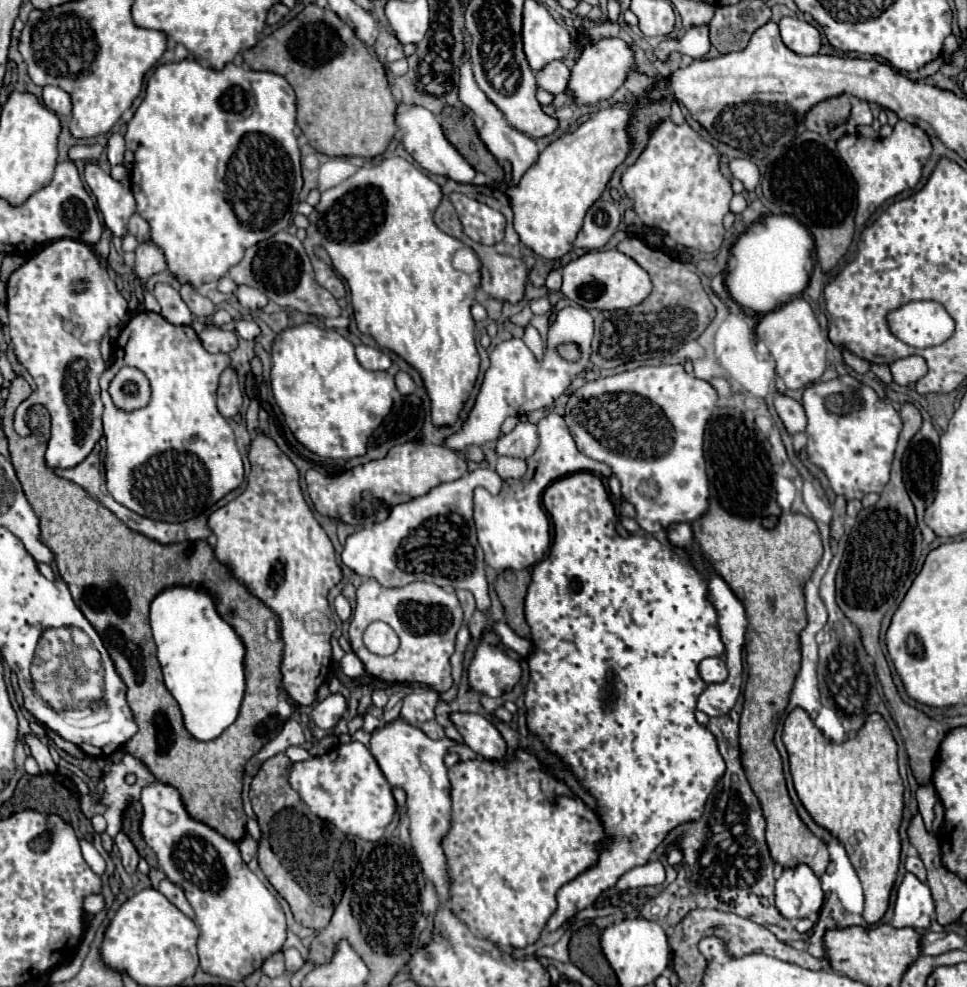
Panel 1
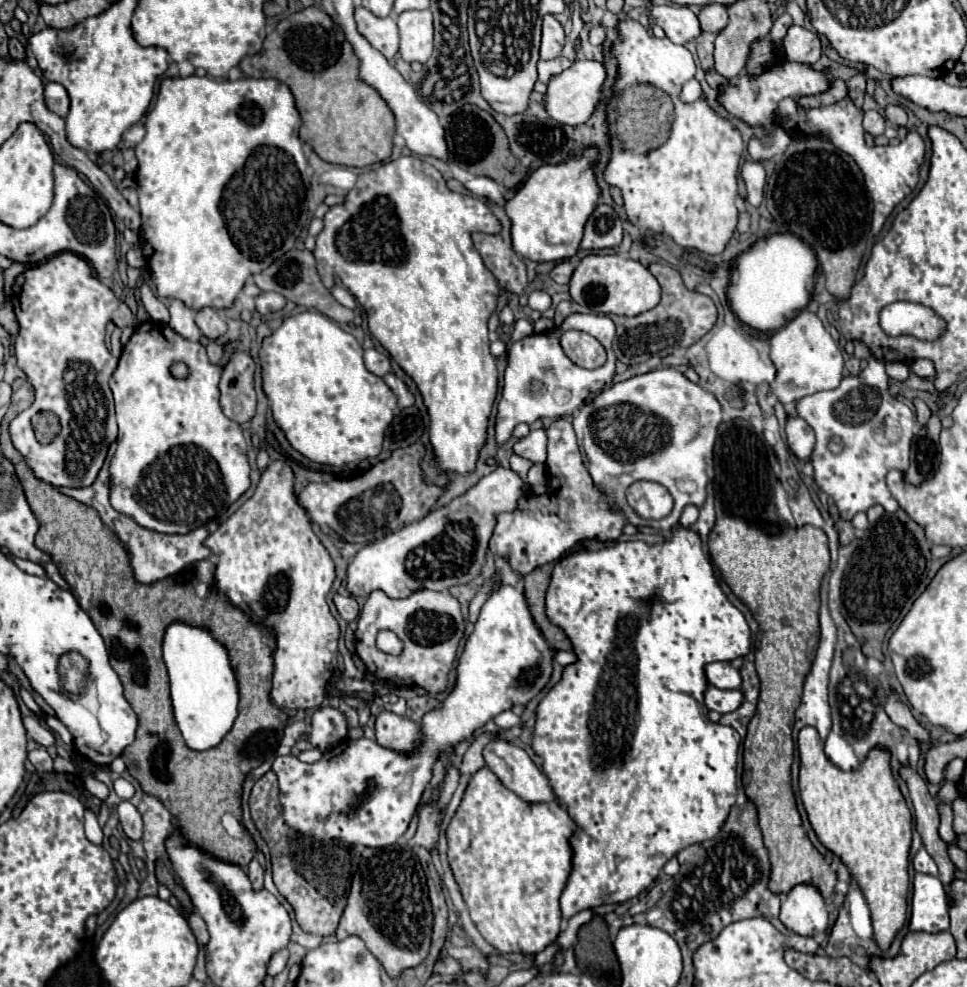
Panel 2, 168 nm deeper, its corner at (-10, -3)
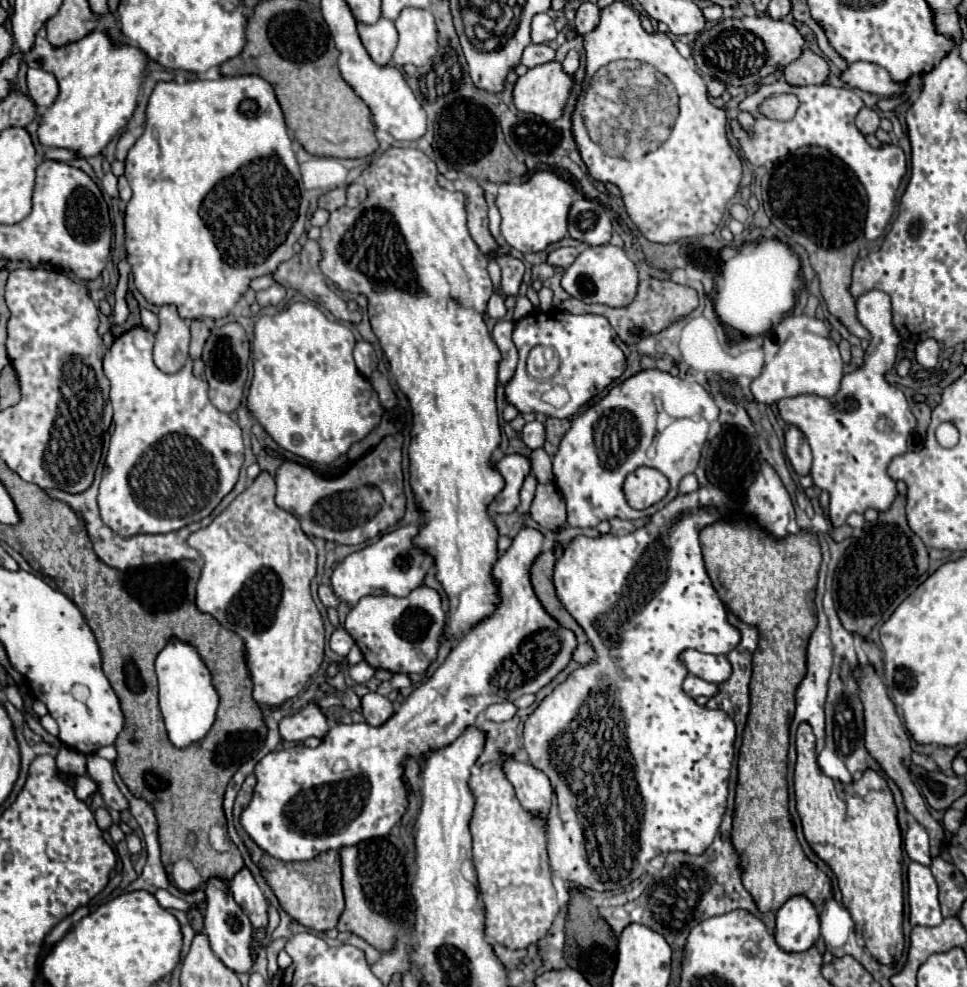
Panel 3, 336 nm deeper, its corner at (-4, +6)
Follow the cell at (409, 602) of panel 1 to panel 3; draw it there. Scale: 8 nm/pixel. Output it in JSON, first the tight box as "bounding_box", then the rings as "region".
{"bounding_box":[345,586,447,674],"region":[[[419,586],[405,598],[389,594],[361,598],[357,606],[347,614],[345,630],[359,644],[363,658],[373,668],[401,674],[423,674],[437,658],[445,620],[447,614],[441,608],[439,594],[433,588]]]}

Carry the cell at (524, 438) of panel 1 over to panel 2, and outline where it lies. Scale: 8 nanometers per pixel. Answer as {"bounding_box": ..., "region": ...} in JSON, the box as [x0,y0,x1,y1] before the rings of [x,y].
{"bounding_box":[513,429,547,463],"region":[[[535,429],[527,437],[519,439],[513,445],[513,453],[519,457],[525,457],[533,463],[545,463],[547,459],[547,435],[545,429]]]}

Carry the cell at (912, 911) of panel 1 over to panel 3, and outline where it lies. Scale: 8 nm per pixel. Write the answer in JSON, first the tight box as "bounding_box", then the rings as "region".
{"bounding_box":[907,862,943,926],"region":[[[911,862],[907,870],[909,882],[909,906],[911,906],[911,924],[913,926],[939,926],[943,922],[939,900],[937,900],[937,882],[931,870],[923,864]]]}

